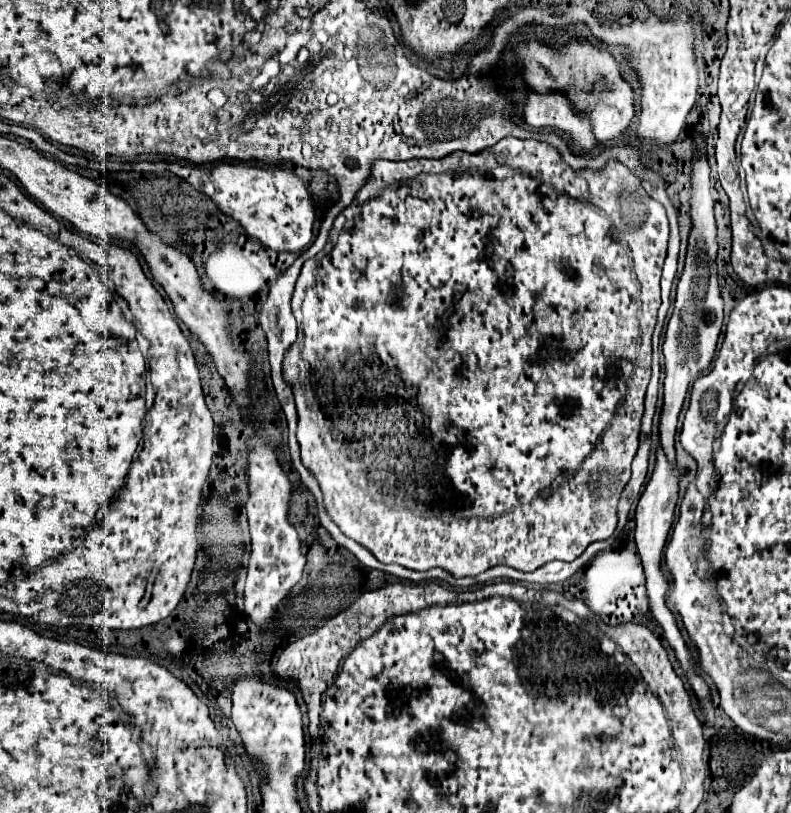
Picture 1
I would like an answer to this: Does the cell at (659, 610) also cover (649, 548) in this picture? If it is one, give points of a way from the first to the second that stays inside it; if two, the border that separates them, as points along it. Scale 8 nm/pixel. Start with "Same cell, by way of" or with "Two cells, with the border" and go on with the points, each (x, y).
Same cell, by way of (656, 579)

